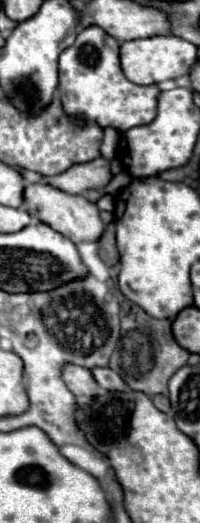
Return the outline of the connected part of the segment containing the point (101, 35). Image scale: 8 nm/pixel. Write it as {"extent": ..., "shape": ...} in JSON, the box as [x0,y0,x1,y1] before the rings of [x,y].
{"extent":[59,26,159,132],"shape":[[[87,26],[79,32],[73,46],[59,58],[59,96],[69,116],[85,116],[101,128],[113,126],[121,132],[149,124],[157,114],[159,86],[139,86],[125,78],[119,66],[119,40],[99,26]]]}

